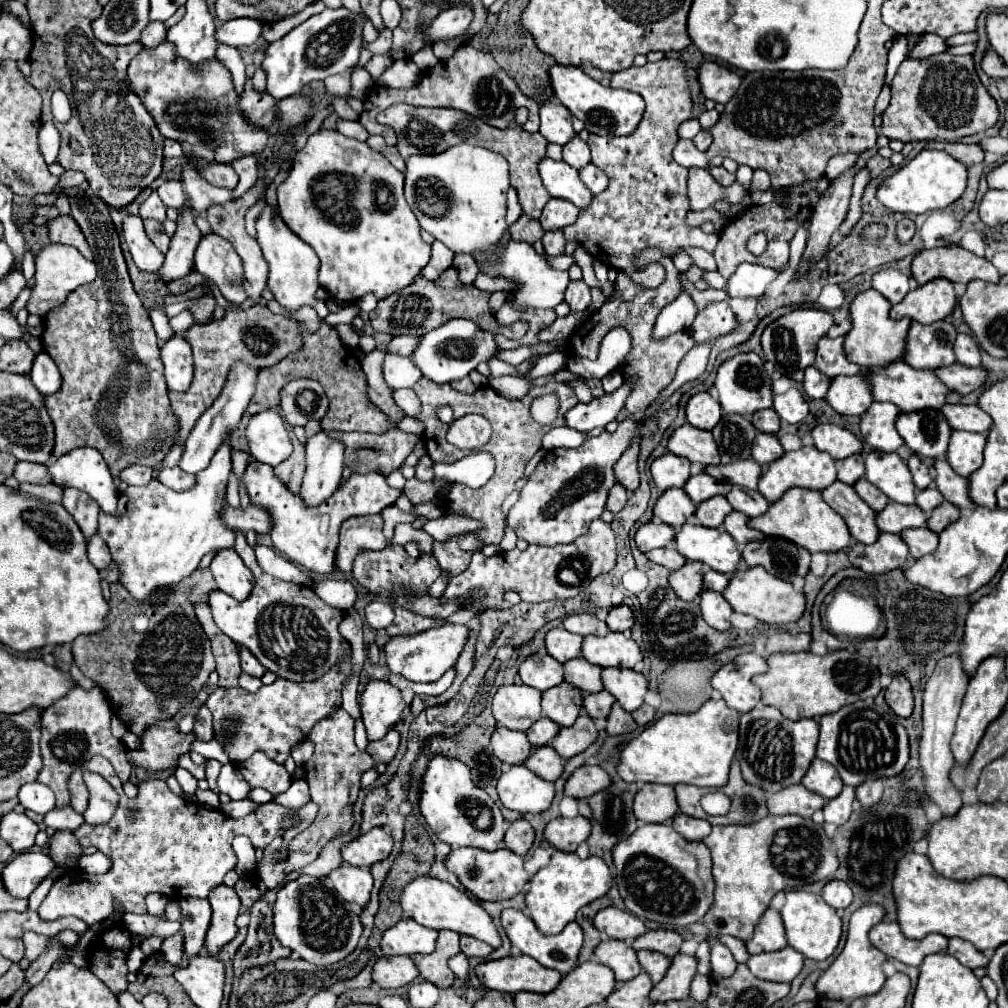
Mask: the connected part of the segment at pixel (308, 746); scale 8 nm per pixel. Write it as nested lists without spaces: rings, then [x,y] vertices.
[[[302,741],[300,745],[296,745],[296,749],[290,753],[292,755],[292,759],[296,761],[296,765],[298,767],[302,767],[304,765],[304,761],[308,761],[308,757],[312,757],[312,753],[314,753],[314,747],[312,747],[312,741]]]

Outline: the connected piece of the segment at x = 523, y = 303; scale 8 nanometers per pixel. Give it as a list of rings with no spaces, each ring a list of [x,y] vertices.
[[[510,241],[508,249],[502,253],[502,265],[498,267],[488,267],[482,269],[488,275],[504,275],[512,277],[520,283],[520,287],[514,289],[514,305],[516,307],[542,307],[542,309],[552,309],[560,301],[564,301],[564,291],[570,281],[568,271],[556,271],[550,269],[546,263],[544,255],[538,255],[530,243],[520,243],[520,241]]]

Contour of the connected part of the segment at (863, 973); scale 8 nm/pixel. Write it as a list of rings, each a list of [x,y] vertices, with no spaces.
[[[866,905],[866,907],[860,907],[856,913],[852,913],[850,927],[848,927],[848,939],[846,939],[842,953],[816,981],[816,993],[820,997],[836,999],[836,1001],[852,1001],[858,997],[874,995],[884,985],[886,975],[882,971],[882,963],[886,961],[886,955],[868,941],[868,931],[880,919],[884,919],[884,909],[880,909],[880,905]]]

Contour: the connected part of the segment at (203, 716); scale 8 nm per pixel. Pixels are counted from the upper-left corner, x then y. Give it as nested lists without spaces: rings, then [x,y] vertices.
[[[206,705],[200,707],[196,713],[196,723],[194,723],[194,735],[200,741],[210,741],[212,739],[212,715]]]

